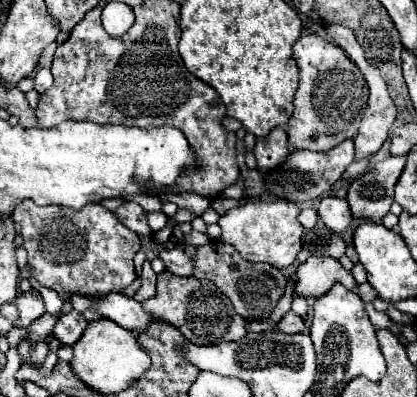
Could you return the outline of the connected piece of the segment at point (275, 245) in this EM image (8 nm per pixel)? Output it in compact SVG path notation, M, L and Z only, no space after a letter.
M246 202L238 208L228 210L220 216L218 224L222 228L220 242L234 246L242 258L250 262L266 262L276 268L288 268L296 254L302 250L304 226L298 222L300 208L290 202Z

